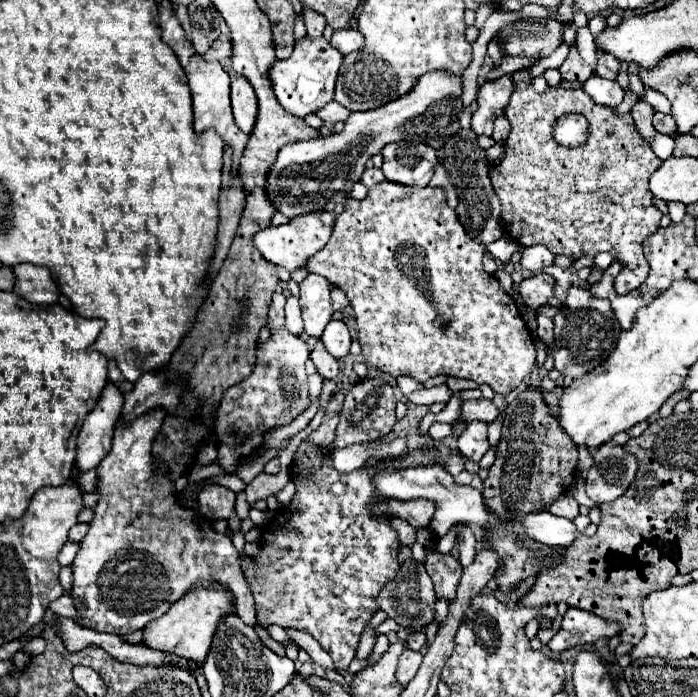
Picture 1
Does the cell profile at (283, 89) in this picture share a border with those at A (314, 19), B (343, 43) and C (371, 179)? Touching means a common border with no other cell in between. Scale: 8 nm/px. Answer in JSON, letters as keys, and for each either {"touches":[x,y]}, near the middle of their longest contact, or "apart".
{"A":{"touches":[314,38]},"B":{"touches":[335,48]},"C":"apart"}

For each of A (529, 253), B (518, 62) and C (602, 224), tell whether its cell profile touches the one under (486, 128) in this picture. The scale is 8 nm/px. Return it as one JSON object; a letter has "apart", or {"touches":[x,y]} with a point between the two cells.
{"A":"apart","B":{"touches":[499,77]},"C":{"touches":[511,95]}}

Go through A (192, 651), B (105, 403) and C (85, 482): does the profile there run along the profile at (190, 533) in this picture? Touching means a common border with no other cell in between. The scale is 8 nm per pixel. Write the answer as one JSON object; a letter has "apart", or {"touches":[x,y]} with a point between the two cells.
{"A":{"touches":[191,590]},"B":{"touches":[111,445]},"C":{"touches":[96,479]}}

